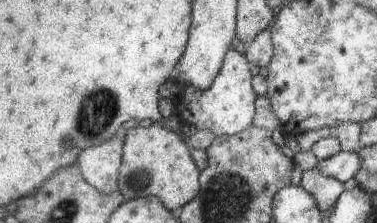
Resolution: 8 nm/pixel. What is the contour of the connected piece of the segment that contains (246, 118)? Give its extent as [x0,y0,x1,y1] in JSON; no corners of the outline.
[175,47,256,137]

